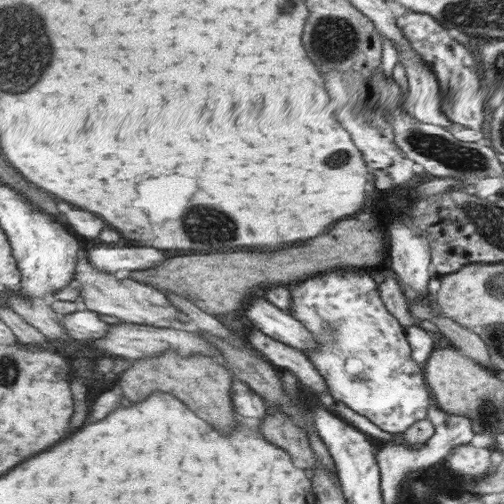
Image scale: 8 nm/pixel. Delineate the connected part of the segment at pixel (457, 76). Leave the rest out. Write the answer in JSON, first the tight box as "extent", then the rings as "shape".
{"extent":[395,11,489,130],"shape":[[[409,11],[409,14],[405,14],[405,16],[401,16],[401,18],[396,18],[395,20],[397,27],[403,33],[403,37],[407,39],[409,46],[418,54],[420,60],[425,62],[429,69],[432,72],[435,72],[434,76],[437,74],[447,74],[449,78],[447,78],[447,92],[443,94],[444,96],[444,109],[446,110],[447,119],[451,123],[460,124],[461,126],[473,130],[480,130],[481,123],[483,121],[482,115],[482,103],[485,98],[489,96],[487,92],[487,87],[485,82],[485,78],[481,79],[480,75],[480,83],[479,83],[479,64],[477,63],[478,58],[475,52],[470,49],[467,49],[467,45],[462,45],[459,42],[455,42],[455,40],[451,40],[449,36],[447,36],[447,31],[443,30],[435,19],[427,14],[419,14],[417,12]]]}

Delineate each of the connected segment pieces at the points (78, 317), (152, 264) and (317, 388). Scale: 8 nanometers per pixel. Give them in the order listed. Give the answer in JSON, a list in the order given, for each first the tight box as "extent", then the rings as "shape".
[{"extent":[63,311,110,341],"shape":[[[75,311],[63,316],[63,320],[68,336],[77,341],[103,339],[110,332],[110,325],[95,311]]]},{"extent":[88,246,167,275],"shape":[[[109,246],[89,249],[88,262],[99,271],[114,275],[121,270],[155,268],[167,260],[164,250],[137,248],[137,246]]]},{"extent":[247,327,331,401],"shape":[[[253,327],[251,329],[252,331],[247,340],[254,350],[264,355],[277,368],[295,373],[300,382],[305,386],[309,386],[317,396],[322,392],[331,401],[327,381],[319,373],[319,369],[315,367],[307,354],[293,348],[293,346],[287,346],[287,344],[275,340],[275,338],[267,336],[267,334],[263,334],[258,329]]]}]

